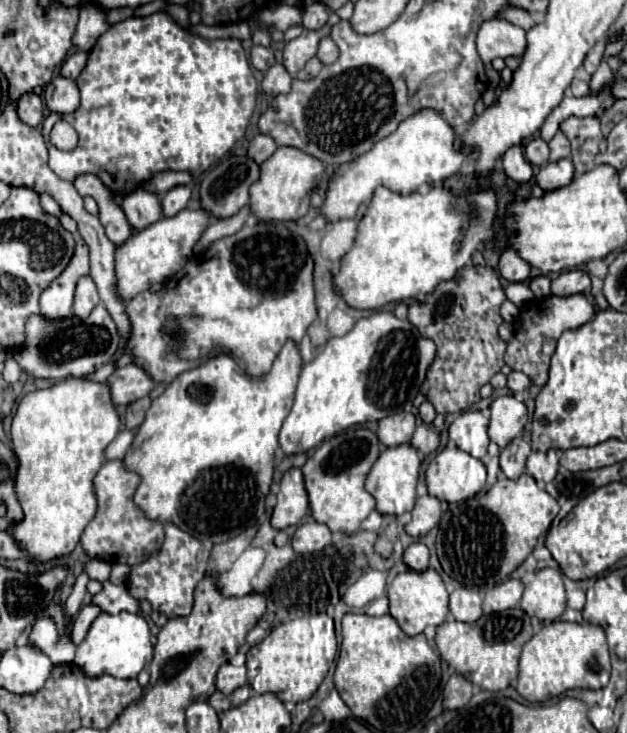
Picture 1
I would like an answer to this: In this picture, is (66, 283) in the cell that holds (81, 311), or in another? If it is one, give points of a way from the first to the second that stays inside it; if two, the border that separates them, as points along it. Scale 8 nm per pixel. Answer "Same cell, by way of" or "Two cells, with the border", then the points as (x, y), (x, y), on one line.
Two cells, with the border (73, 316), (73, 300), (78, 281), (82, 277), (89, 276)

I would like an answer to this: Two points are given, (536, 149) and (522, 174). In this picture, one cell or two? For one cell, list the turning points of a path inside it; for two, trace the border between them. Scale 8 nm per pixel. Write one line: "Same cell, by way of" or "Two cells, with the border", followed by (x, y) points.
Two cells, with the border (524, 144), (525, 158), (535, 168)

